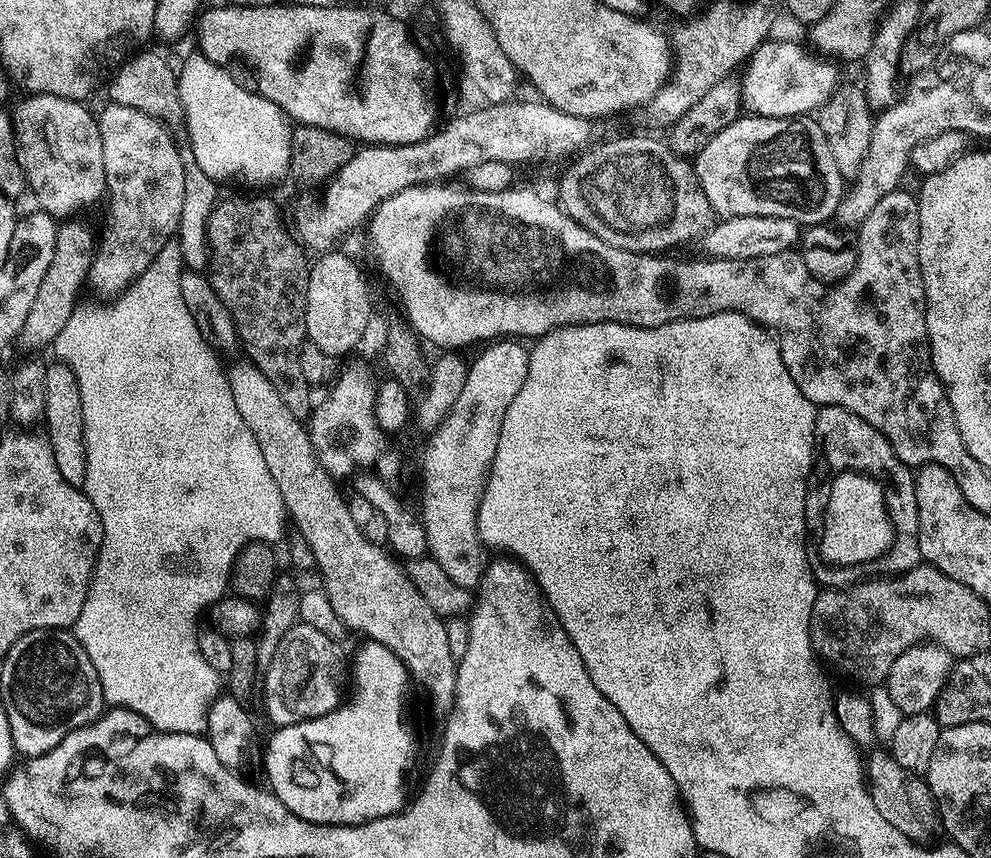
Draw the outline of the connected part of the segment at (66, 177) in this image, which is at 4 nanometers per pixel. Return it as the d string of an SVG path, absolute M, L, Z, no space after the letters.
M31 94L25 95L24 100L20 100L16 104L16 109L11 109L10 115L12 118L12 125L16 127L16 153L20 159L20 165L24 171L24 176L28 180L27 191L33 192L36 195L39 211L48 212L49 215L55 218L72 218L80 212L83 208L88 208L91 204L96 204L105 199L106 185L104 182L104 163L102 162L102 140L100 138L100 126L95 115L92 116L84 109L85 105L79 100L67 100L66 98L58 98L50 94L42 94L41 96L33 96Z

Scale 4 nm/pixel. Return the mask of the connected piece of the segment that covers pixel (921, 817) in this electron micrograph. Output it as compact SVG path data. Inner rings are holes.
M887 751L876 752L866 760L866 779L868 789L874 798L874 806L878 806L882 818L894 826L894 830L902 830L906 838L917 842L928 842L941 827L940 817L936 811L936 799L928 788L927 779L915 772L908 772Z

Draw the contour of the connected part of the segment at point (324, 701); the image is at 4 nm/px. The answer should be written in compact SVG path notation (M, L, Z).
M301 622L282 634L270 666L262 672L264 712L272 726L285 728L322 718L340 707L346 692L346 652L344 656L339 646L335 639Z

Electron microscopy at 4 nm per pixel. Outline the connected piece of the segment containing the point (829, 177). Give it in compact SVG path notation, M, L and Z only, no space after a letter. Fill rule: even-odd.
M744 114L732 124L726 126L720 133L713 134L708 141L696 152L694 156L694 167L696 176L700 179L702 190L710 202L713 213L717 217L726 216L773 216L774 218L790 218L798 222L801 226L808 224L820 224L823 220L833 219L837 215L839 206L844 196L842 194L842 184L846 180L845 175L840 172L838 162L835 161L834 154L830 150L830 142L826 134L822 134L819 119L807 116L783 116L774 118L773 116L757 116L755 114Z

